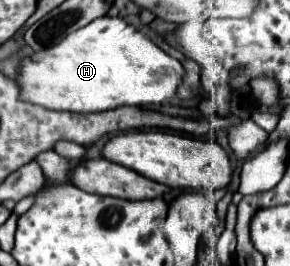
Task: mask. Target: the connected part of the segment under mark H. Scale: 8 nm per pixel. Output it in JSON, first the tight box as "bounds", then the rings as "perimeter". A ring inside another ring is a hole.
{"bounds":[18,17,186,113],"perimeter":[[[98,17],[94,19],[92,23],[88,23],[86,27],[74,31],[72,35],[64,37],[60,43],[48,47],[46,51],[38,51],[34,53],[32,57],[24,59],[22,61],[22,67],[20,67],[20,75],[18,75],[18,83],[22,87],[22,99],[30,99],[30,103],[36,103],[36,105],[42,105],[42,107],[48,107],[48,109],[56,109],[56,111],[74,111],[74,113],[94,113],[94,111],[108,111],[108,109],[116,109],[116,107],[122,107],[122,105],[136,105],[136,107],[142,107],[142,105],[162,105],[166,101],[170,101],[170,97],[176,95],[178,91],[178,85],[182,83],[186,75],[186,69],[184,65],[174,59],[172,55],[168,55],[166,51],[162,51],[148,35],[144,35],[142,31],[138,31],[134,25],[126,23],[122,17]]]}

